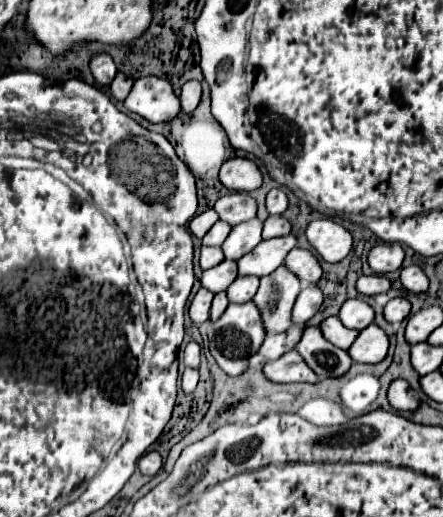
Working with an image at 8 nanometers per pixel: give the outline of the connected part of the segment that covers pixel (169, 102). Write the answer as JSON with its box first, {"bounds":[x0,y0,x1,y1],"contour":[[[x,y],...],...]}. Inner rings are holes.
{"bounds":[124,75,180,123],"contour":[[[150,75],[150,77],[142,77],[142,79],[134,81],[134,87],[132,87],[130,95],[126,97],[124,107],[130,113],[136,113],[150,123],[170,123],[180,113],[180,99],[174,95],[174,89],[172,89],[170,81]]]}

